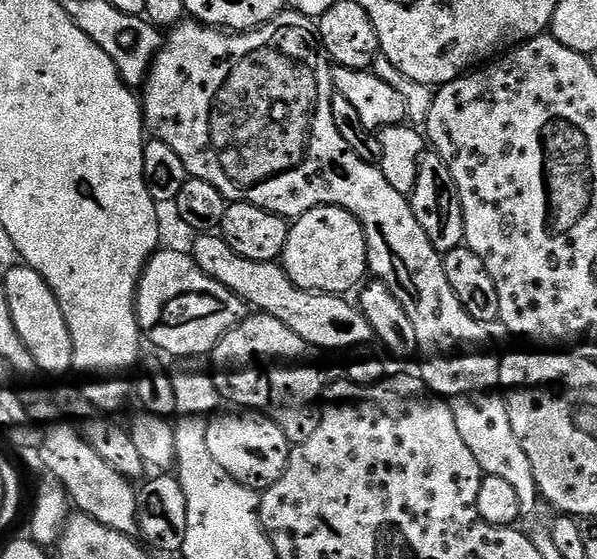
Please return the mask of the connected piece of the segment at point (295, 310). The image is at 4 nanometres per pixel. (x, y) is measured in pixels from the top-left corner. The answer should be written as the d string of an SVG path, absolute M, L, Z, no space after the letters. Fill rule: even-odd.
M215 232L197 236L195 239L197 241L193 243L192 249L190 248L190 255L195 259L196 265L202 267L206 275L210 275L210 279L218 279L222 287L230 287L230 291L234 291L234 295L238 295L238 299L245 301L256 313L269 313L271 317L278 319L278 323L286 323L286 327L290 327L290 331L294 331L294 335L298 335L307 345L311 345L313 350L348 349L347 351L352 351L357 347L367 346L364 344L368 340L373 340L370 323L364 318L359 308L353 302L351 305L343 296L306 291L288 278L280 261L242 259L242 255L238 255L238 251L234 251L234 247L230 247L230 243L226 243L224 238Z

